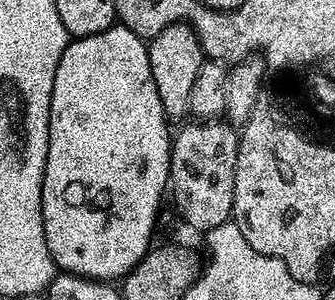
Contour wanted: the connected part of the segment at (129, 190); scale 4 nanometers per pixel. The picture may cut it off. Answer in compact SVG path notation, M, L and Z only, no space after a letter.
M117 23L111 29L102 31L98 35L90 35L89 37L78 37L69 40L67 47L62 51L62 55L58 59L58 71L54 71L54 91L50 99L50 151L48 152L48 162L46 163L46 171L44 172L44 182L42 183L42 219L44 220L44 230L46 231L46 243L50 247L50 255L53 261L63 272L75 273L77 277L87 277L105 283L115 282L117 279L122 279L128 274L132 268L144 258L144 254L148 252L152 241L152 228L156 225L156 212L160 209L160 200L166 197L166 190L170 185L170 174L172 171L172 141L170 140L170 133L168 137L168 128L170 122L164 115L164 108L162 107L162 99L158 99L158 87L154 87L154 75L150 71L150 59L148 58L148 47L145 42L140 40L138 35L134 35L123 25Z

